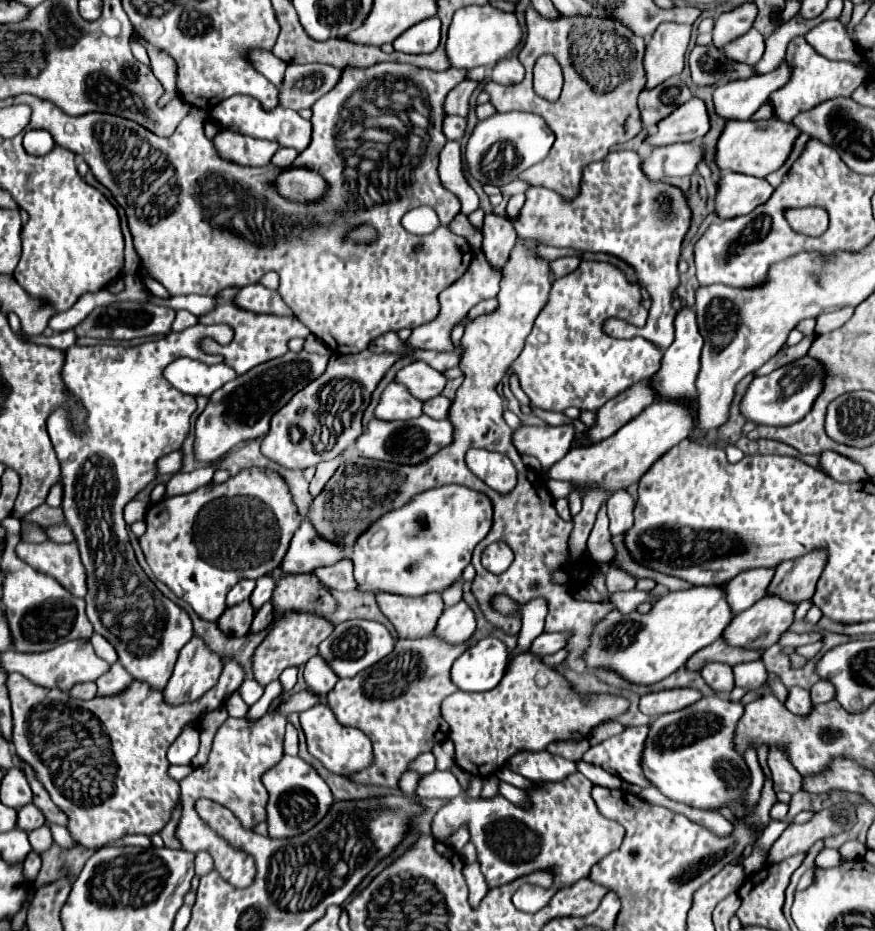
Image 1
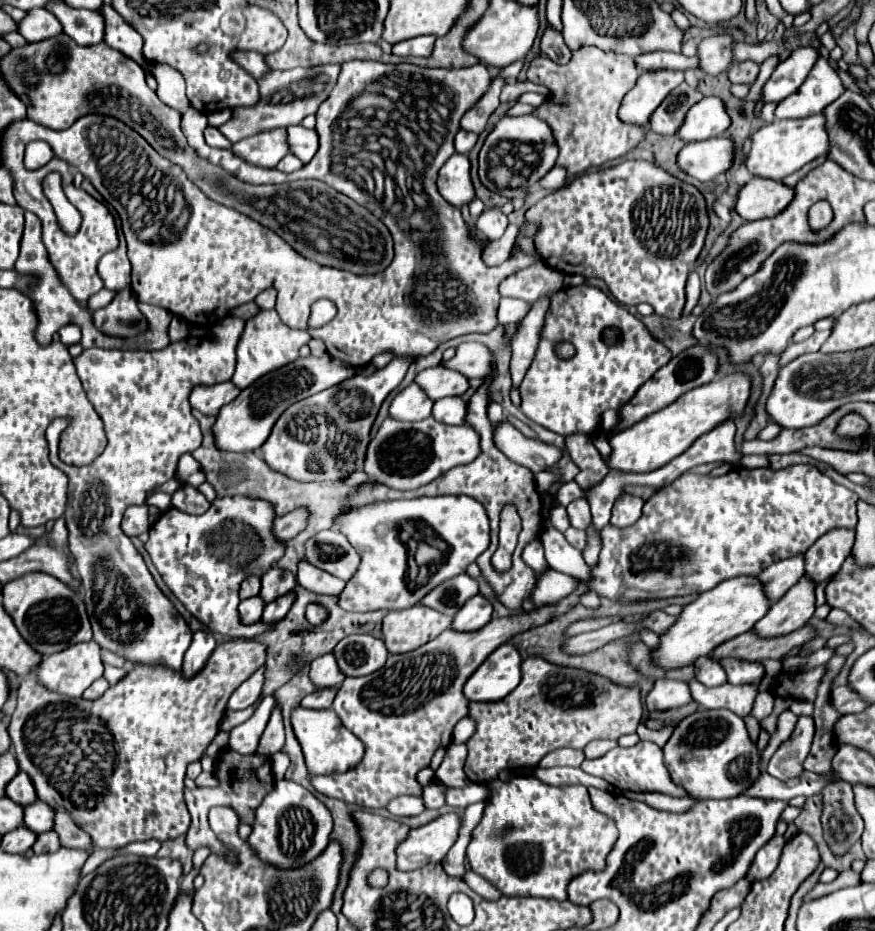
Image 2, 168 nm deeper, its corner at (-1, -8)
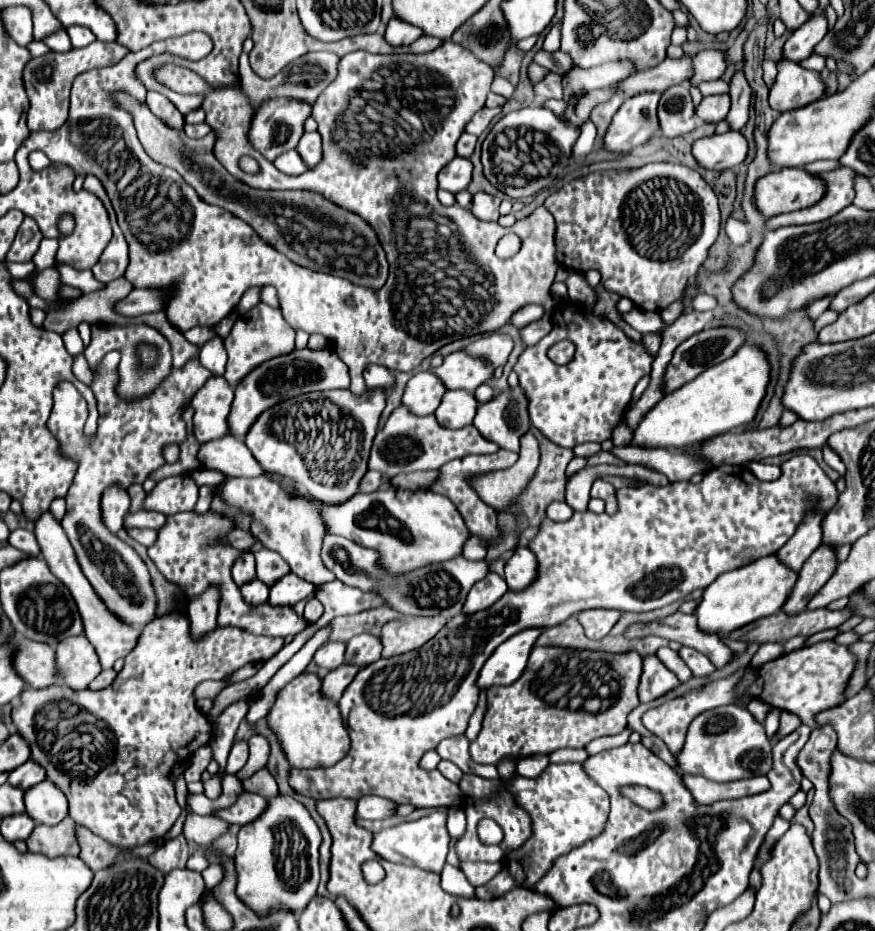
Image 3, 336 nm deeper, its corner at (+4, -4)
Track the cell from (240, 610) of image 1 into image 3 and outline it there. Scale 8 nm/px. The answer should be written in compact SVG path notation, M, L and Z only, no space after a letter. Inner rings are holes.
M253 579L245 585L241 585L241 593L243 593L243 599L251 605L259 605L269 599L269 587L259 579Z

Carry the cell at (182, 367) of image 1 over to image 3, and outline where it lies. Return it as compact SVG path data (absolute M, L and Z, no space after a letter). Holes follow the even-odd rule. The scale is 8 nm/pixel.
M211 377L191 401L193 415L193 435L199 443L223 437L229 433L227 417L231 413L233 389L223 377Z

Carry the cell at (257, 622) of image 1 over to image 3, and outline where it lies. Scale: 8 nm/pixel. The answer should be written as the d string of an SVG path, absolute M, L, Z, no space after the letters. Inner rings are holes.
M287 573L271 587L269 603L271 605L295 605L301 599L307 599L315 593L315 585L297 577L295 573Z

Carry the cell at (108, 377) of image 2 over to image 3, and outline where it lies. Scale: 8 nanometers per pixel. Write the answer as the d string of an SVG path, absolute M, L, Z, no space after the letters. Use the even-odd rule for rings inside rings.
M113 351L105 357L105 361L101 361L95 371L95 381L91 389L99 403L99 425L93 437L85 437L83 441L69 441L71 437L55 433L53 413L49 417L49 429L61 441L65 453L79 461L77 475L65 497L67 513L61 519L61 525L75 549L77 561L105 605L125 623L143 627L155 617L153 585L145 563L133 551L133 547L123 543L101 523L101 493L113 483L119 483L125 489L131 483L143 483L155 469L165 465L165 459L161 455L163 445L181 443L185 439L185 421L181 419L183 403L193 397L193 393L213 375L199 361L189 361L183 369L173 369L171 375L149 397L143 397L139 401L123 401L115 393L117 363L119 353Z

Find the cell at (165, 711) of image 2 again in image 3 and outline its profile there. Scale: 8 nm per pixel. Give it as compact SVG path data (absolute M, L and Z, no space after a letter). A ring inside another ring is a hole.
M185 593L175 597L177 607L171 613L145 625L137 647L125 657L125 667L111 687L101 691L73 691L67 685L27 689L21 693L21 705L13 709L13 725L31 743L31 759L45 767L47 779L67 795L69 817L121 849L161 839L181 815L169 779L171 767L181 759L181 753L197 751L211 739L211 723L197 709L193 689L207 679L225 679L247 663L269 661L285 643L281 637L257 637L239 627L217 627L201 639L193 639L189 617L181 611L189 597Z

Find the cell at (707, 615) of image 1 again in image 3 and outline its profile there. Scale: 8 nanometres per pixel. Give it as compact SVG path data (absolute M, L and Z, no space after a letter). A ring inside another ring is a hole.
M777 555L761 557L741 569L719 575L703 593L703 599L695 611L699 629L705 633L731 633L751 621L777 613L785 605L797 577L799 573L781 563Z

